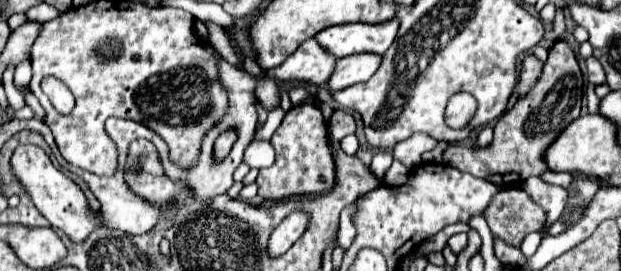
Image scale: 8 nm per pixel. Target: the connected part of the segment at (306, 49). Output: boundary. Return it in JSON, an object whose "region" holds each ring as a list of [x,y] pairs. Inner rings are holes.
{"region":[[[309,38],[279,68],[269,70],[267,76],[277,78],[277,80],[299,80],[299,82],[311,82],[311,84],[325,84],[333,74],[335,62],[337,58],[321,50],[315,38]]]}

